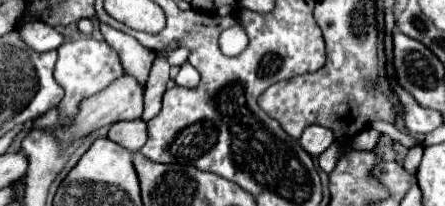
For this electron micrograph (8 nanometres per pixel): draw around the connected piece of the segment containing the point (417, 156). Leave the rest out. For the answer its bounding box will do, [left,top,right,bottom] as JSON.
[403,145,423,173]

